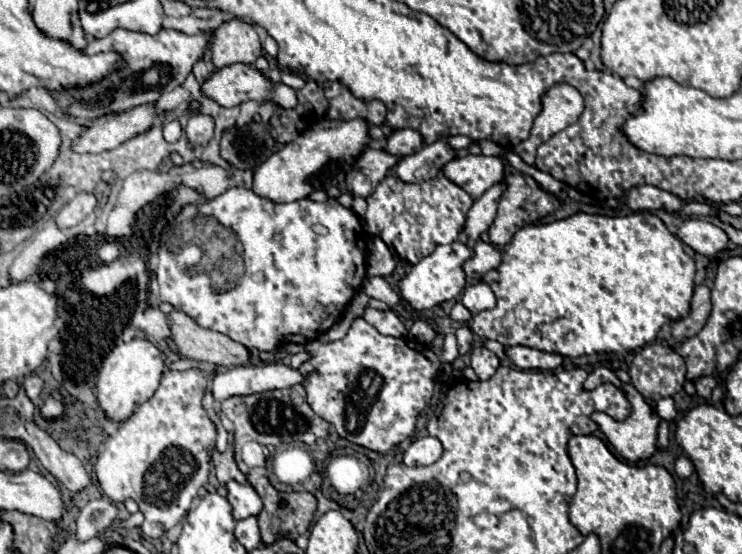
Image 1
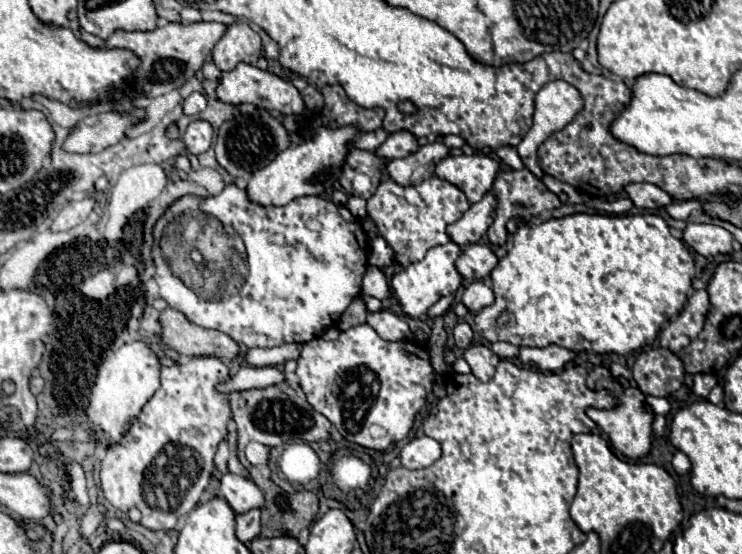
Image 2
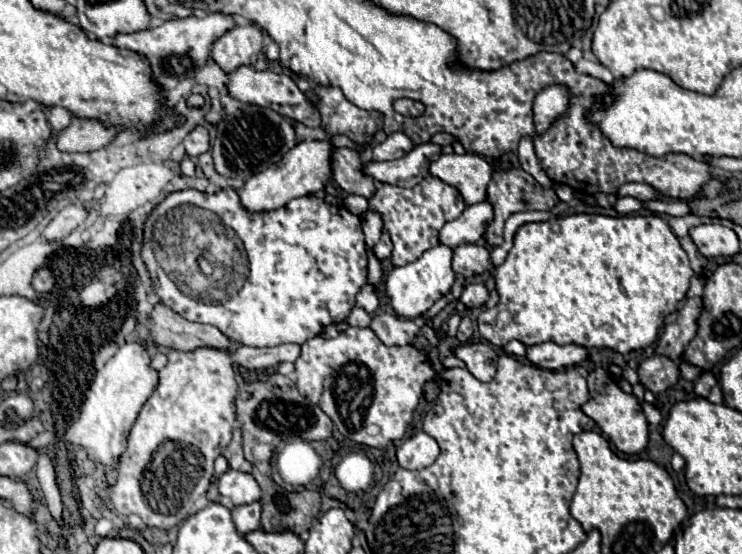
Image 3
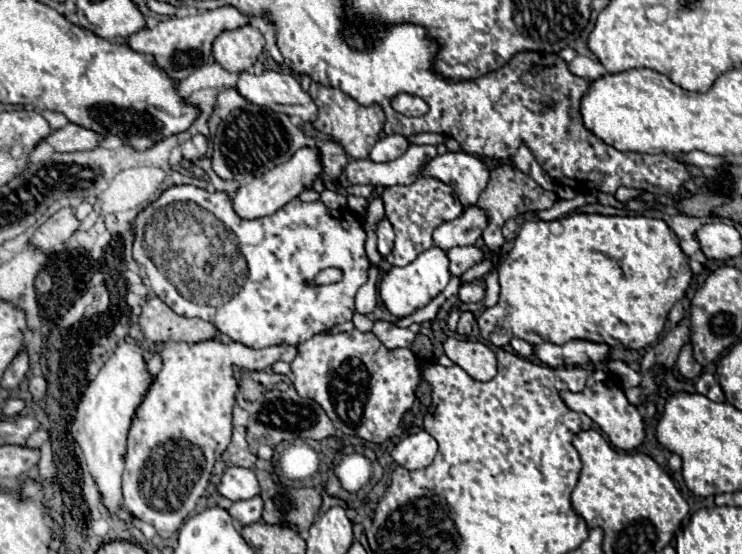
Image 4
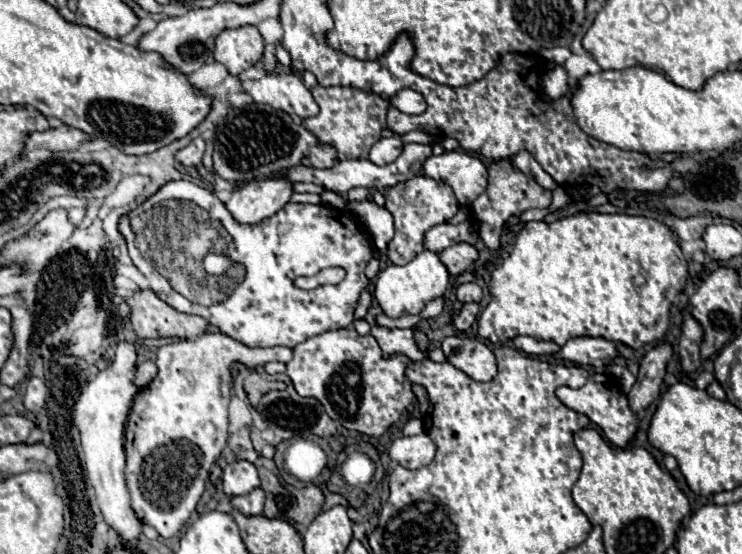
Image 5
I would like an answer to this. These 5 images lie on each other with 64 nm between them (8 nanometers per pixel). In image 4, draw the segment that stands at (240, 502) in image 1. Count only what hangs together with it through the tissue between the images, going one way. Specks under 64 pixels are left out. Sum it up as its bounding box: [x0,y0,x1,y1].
[218,466,260,500]

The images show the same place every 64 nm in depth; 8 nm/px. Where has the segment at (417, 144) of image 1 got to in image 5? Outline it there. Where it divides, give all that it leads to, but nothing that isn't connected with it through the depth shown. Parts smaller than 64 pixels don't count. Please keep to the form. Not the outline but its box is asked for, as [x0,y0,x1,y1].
[370,136,404,166]

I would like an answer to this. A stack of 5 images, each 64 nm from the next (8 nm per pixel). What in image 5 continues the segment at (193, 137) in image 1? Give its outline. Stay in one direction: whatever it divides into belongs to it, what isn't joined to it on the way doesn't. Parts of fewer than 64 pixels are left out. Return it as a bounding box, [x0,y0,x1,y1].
[176,138,206,166]

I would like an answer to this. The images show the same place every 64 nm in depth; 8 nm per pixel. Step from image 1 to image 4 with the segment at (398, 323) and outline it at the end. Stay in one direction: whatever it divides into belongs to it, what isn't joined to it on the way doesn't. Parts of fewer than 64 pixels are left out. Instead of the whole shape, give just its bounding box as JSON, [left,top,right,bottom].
[372,320,420,348]

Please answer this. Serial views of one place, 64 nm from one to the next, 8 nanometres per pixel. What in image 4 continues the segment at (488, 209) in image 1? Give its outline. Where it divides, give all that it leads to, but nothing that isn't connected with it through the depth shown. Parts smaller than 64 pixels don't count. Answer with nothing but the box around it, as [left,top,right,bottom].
[434,206,488,250]

